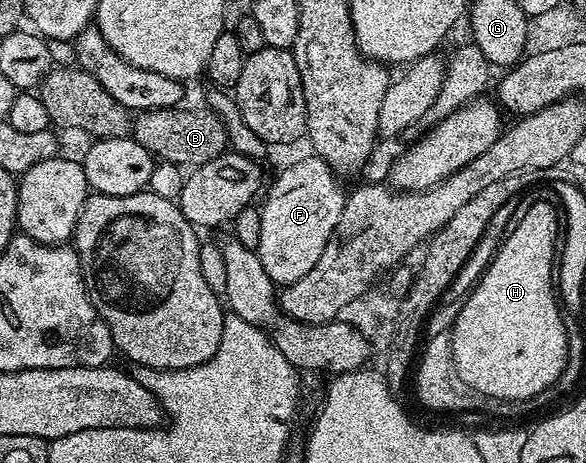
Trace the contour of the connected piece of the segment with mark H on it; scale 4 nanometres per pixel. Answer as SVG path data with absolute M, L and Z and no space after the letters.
M542 197L541 200L536 202L536 206L529 210L529 215L525 217L523 225L516 233L511 233L502 239L501 246L496 250L493 260L490 261L485 272L481 275L481 280L475 284L467 297L467 301L463 305L463 313L459 313L459 317L455 321L451 332L453 361L457 375L471 389L475 389L489 401L493 401L493 399L506 399L509 403L517 403L520 399L536 400L539 393L547 391L549 387L556 384L568 361L568 339L564 329L564 314L559 306L558 292L555 290L555 256L559 251L559 211L556 206L553 208L548 201L548 198Z

